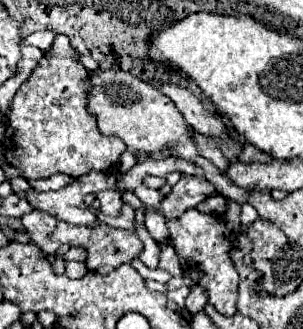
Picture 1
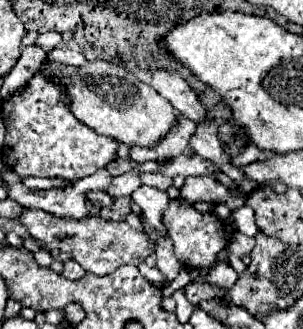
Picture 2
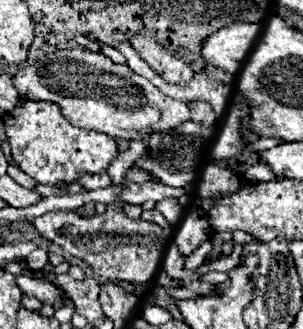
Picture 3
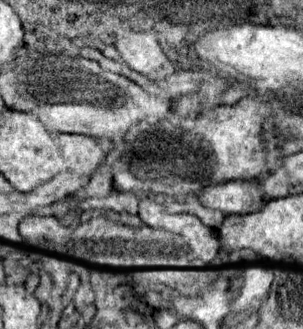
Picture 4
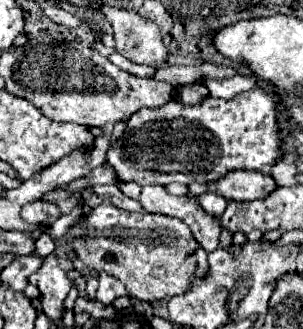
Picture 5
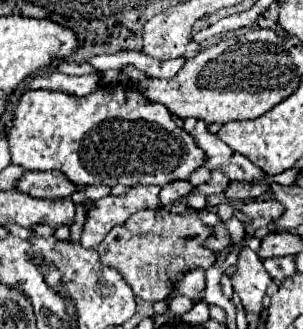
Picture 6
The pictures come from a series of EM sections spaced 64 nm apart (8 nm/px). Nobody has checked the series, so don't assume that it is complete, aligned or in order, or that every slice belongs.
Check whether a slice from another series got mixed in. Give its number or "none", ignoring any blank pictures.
none

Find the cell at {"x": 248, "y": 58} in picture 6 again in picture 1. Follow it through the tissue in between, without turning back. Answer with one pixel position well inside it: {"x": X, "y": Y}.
{"x": 145, "y": 119}

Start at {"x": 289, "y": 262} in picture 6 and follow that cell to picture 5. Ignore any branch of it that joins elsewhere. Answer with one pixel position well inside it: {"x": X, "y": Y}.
{"x": 15, "y": 277}

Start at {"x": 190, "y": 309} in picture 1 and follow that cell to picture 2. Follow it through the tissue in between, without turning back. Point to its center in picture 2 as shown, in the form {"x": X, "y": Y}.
{"x": 196, "y": 293}

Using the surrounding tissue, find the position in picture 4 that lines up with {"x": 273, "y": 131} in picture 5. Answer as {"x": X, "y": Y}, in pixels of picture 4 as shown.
{"x": 272, "y": 137}

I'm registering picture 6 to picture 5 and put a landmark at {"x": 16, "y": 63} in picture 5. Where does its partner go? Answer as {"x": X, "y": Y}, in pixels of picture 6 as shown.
{"x": 286, "y": 63}

